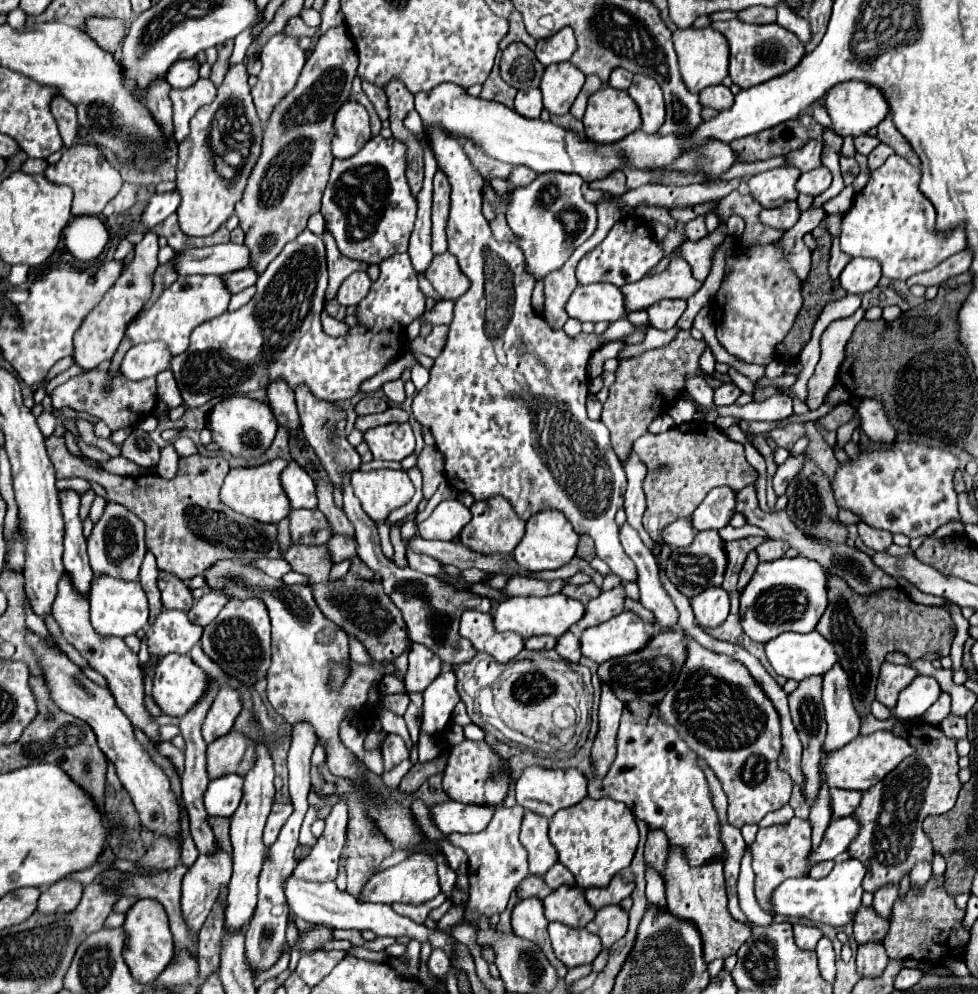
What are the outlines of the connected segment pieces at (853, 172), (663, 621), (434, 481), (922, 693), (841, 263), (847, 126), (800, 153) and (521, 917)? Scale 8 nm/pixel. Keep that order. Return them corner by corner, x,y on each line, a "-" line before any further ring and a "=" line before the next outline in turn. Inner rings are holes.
840,154
840,167
845,186
851,185
860,173
860,168
854,157
845,157
=
624,524
620,528
620,542
624,546
624,552
630,556
630,560
636,564
636,570
638,570
636,582
640,586
640,602
648,610
654,612
658,626
662,630
670,630
678,620
678,612
676,612
670,596
666,594
666,590
660,584
658,566
656,566
654,556
642,544
638,532
634,528
628,528
628,524
=
424,446
422,448
422,452
418,456
418,468
424,476
424,498
428,500
436,492
440,482
446,480
444,458
436,446
=
916,676
900,694
894,708
894,716
902,720
920,718
938,700
940,686
932,676
=
834,238
834,242
832,242
832,250
830,250
830,266
828,266
832,280
836,280
836,278
840,276
840,272
844,270
844,266
846,266
848,262
850,262
850,256
844,254
844,252
840,252
838,238
=
840,82
824,94
826,110
832,118
834,132
840,136
860,136
866,134
870,128
878,126
888,114
888,102
880,94
878,88
868,86
864,82
=
808,140
802,148
786,154
784,158
786,158
788,166
796,166
802,172
810,172
810,170
822,166
820,154
822,154
822,144
818,140
=
528,898
528,900
520,900
514,906
514,910
512,910
512,930
514,930
514,934
538,944
542,948
544,956
548,958
548,962
556,968
558,976
564,978
568,968
554,956
546,928
548,928
548,920
544,916
542,900

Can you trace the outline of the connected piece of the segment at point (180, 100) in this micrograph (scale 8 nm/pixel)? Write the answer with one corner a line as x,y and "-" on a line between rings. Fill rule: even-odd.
200,78
190,88
170,92
170,100
174,104
174,136
178,142
182,142
184,136
188,136
190,132
188,124
196,114
196,110
210,104
214,98
216,98
216,86
206,78

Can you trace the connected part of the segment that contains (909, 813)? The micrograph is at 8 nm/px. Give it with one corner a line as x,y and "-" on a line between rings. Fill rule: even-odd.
896,726
892,732
906,734
910,744
916,748
916,754
902,760
896,770
862,794
862,802
854,812
860,820
860,832
848,846
852,858
870,860
868,876
864,878
864,890
870,894
886,884
898,884
918,862
932,862
934,850
922,830
922,820
928,814
948,812
956,804
962,788
958,780
956,742
948,740
940,732
940,726

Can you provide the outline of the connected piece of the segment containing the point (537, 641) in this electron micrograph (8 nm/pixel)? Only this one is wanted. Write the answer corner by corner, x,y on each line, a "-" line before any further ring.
532,636
524,642
524,648
528,648
528,650
550,650
550,648
554,648
554,644
556,644
556,638
552,638
552,636

